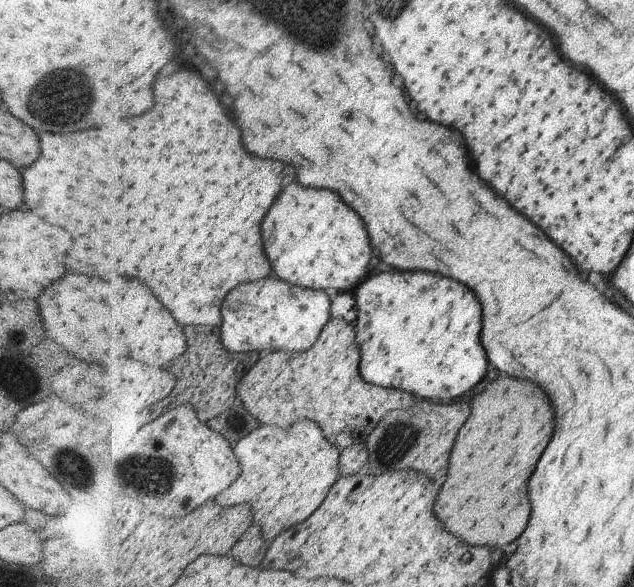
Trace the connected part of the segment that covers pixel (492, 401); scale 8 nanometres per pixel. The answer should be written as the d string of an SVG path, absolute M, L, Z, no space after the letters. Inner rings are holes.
M509 376L497 378L471 402L471 416L461 426L447 480L435 499L433 512L445 530L469 546L503 546L527 526L527 480L535 470L553 432L553 408L547 396L531 382Z

